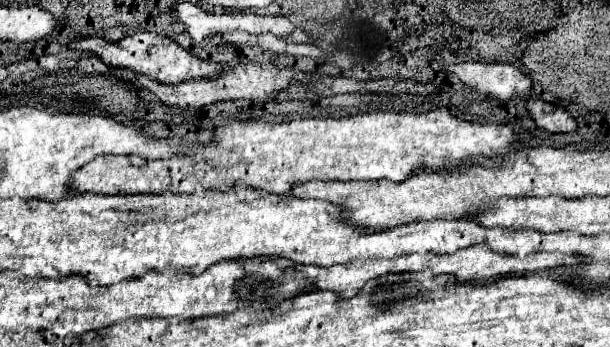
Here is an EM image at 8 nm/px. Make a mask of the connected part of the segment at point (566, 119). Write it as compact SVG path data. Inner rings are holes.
M526 100L526 108L534 122L548 132L574 132L574 118L558 104L550 104L544 100Z

